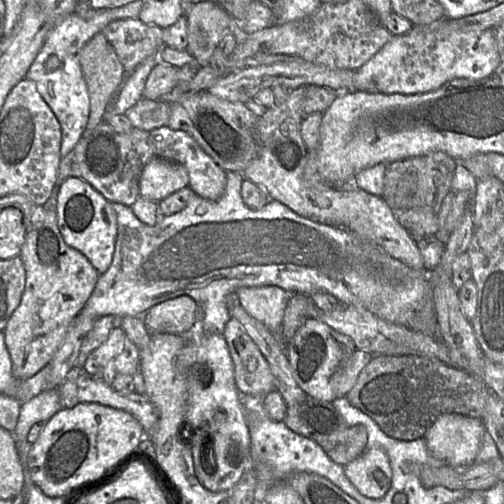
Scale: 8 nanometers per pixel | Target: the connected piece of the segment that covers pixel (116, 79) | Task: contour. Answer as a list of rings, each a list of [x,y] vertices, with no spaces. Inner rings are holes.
[[[102,33],[90,38],[78,51],[77,57],[90,98],[90,113],[85,131],[91,131],[104,119],[103,113],[107,105],[117,97],[120,85],[124,84],[125,71],[113,47]]]

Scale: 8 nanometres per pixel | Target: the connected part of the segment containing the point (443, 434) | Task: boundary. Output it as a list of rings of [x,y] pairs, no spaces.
[[[447,413],[440,415],[423,437],[432,456],[457,467],[474,463],[485,433],[481,419]]]

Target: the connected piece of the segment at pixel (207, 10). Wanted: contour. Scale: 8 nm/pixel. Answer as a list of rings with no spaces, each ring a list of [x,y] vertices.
[[[202,1],[192,5],[186,12],[186,51],[192,55],[200,67],[210,65],[214,49],[222,37],[235,30],[233,17],[216,1]]]

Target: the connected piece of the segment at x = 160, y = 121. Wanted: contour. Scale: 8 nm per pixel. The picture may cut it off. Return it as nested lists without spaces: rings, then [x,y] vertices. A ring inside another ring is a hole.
[[[142,97],[124,115],[136,128],[151,131],[167,126],[170,116],[170,104]]]

